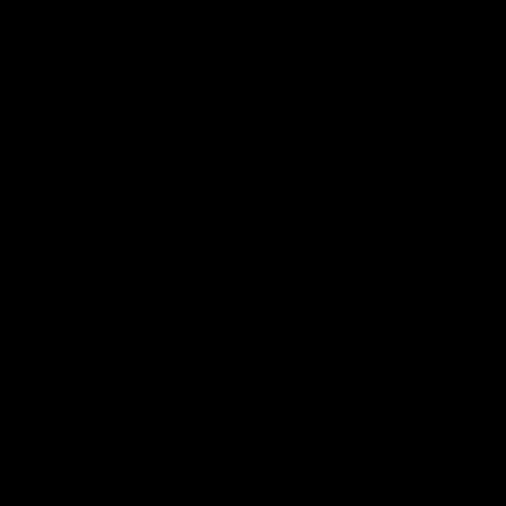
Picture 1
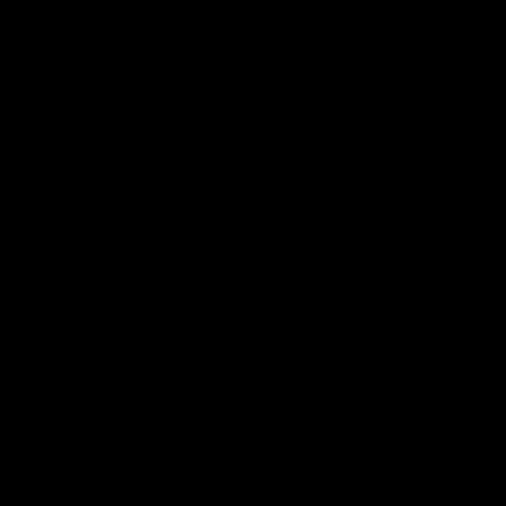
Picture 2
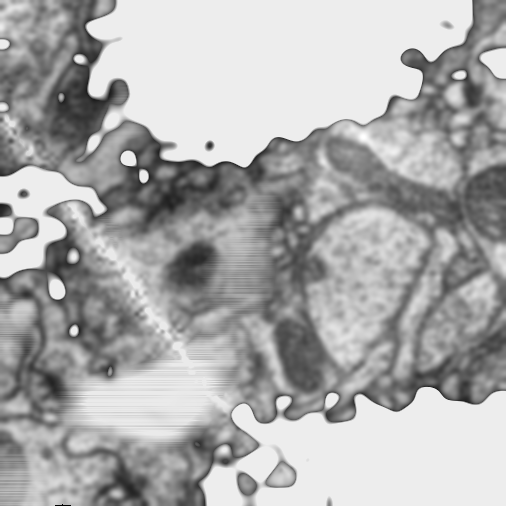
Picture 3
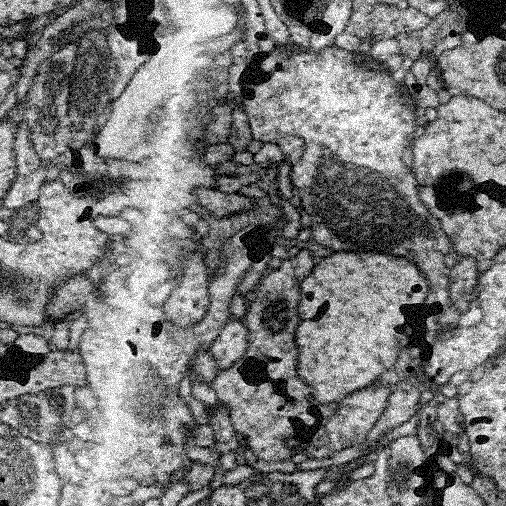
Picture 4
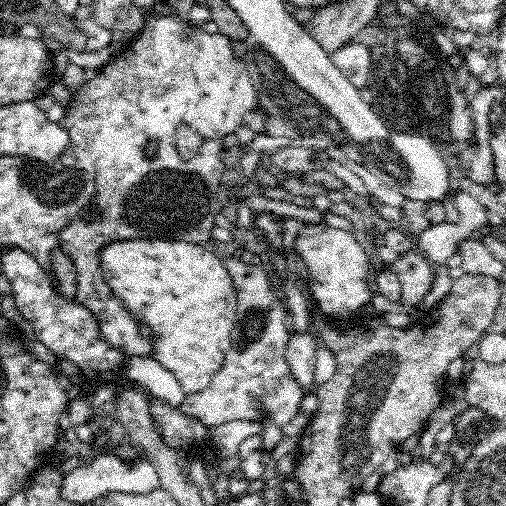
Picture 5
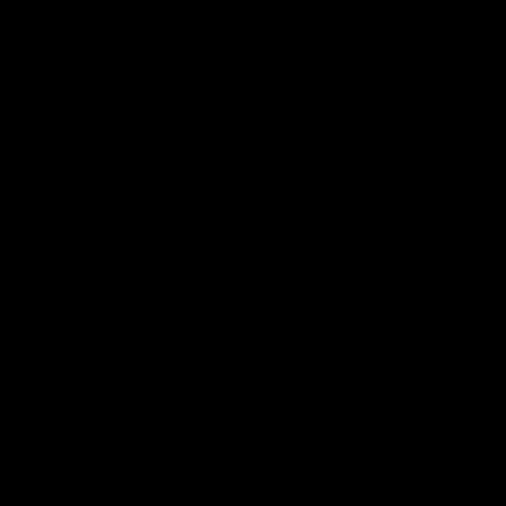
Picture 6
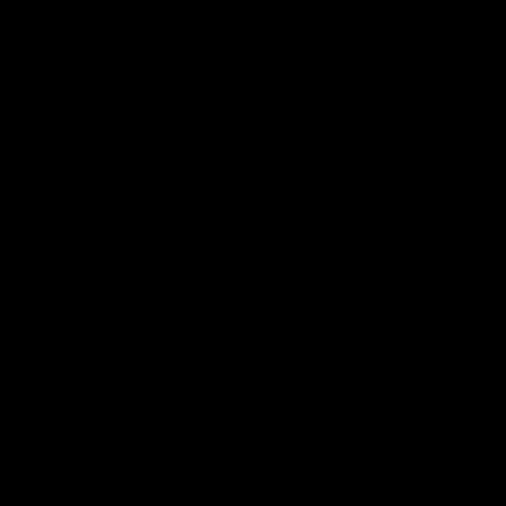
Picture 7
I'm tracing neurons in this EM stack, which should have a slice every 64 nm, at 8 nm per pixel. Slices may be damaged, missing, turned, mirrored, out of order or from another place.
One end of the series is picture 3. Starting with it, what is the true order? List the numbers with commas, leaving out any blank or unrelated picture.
3, 5, 4

